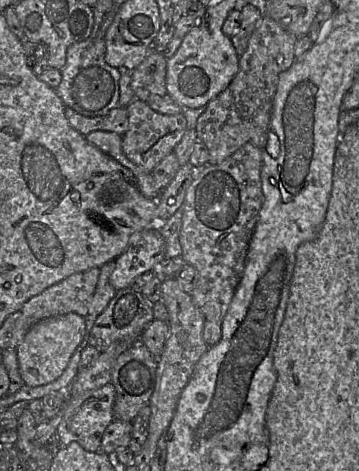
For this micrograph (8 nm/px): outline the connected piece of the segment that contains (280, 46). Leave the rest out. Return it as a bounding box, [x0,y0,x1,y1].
[195,16,298,165]

